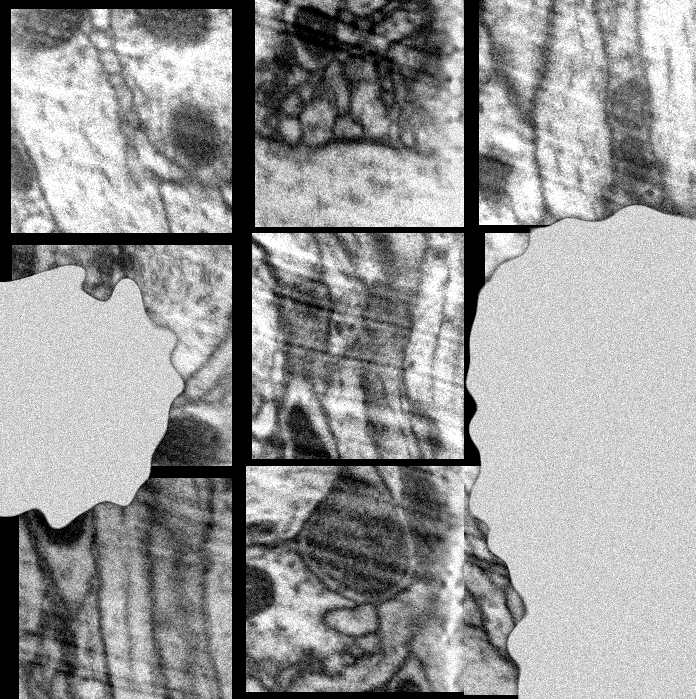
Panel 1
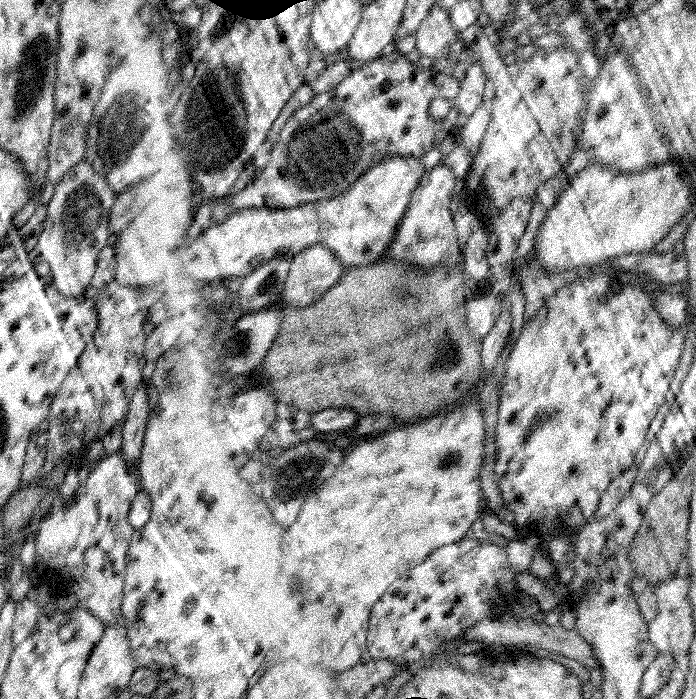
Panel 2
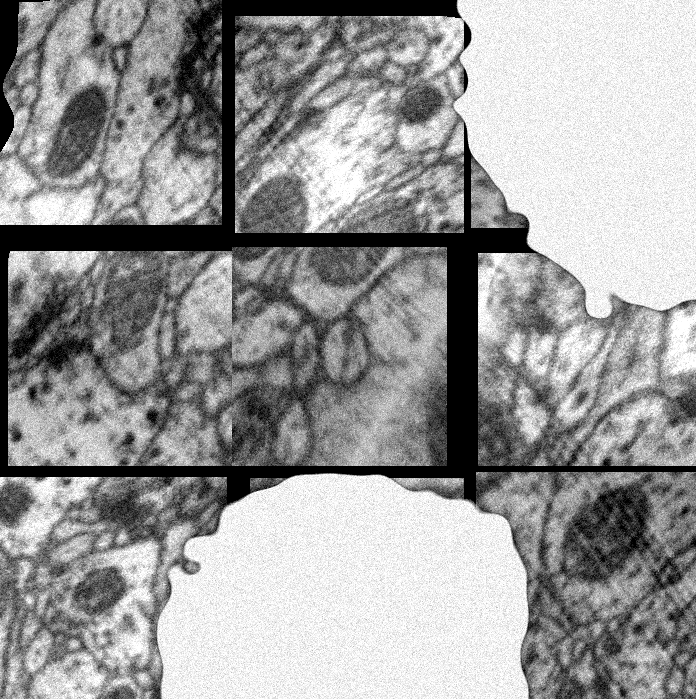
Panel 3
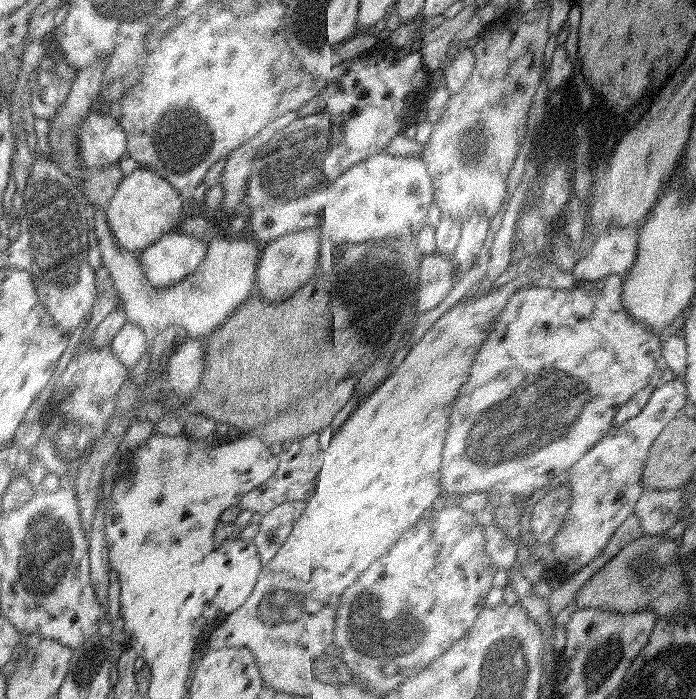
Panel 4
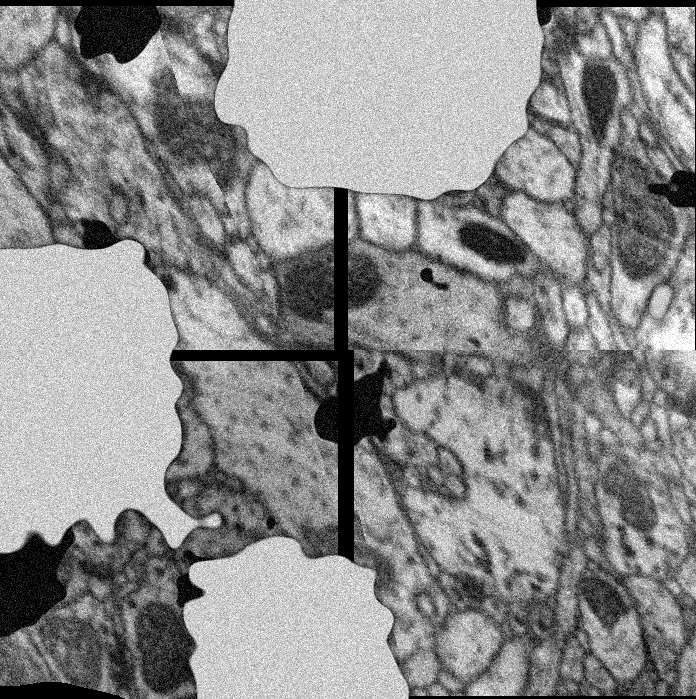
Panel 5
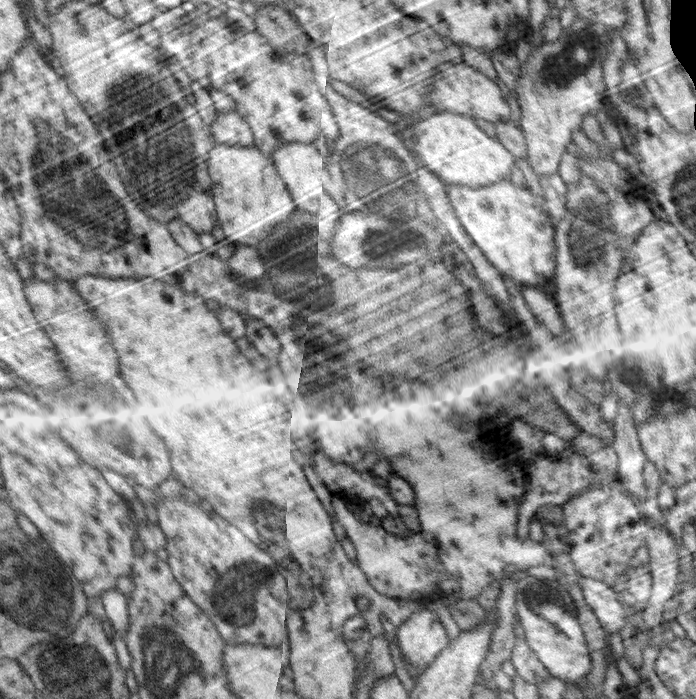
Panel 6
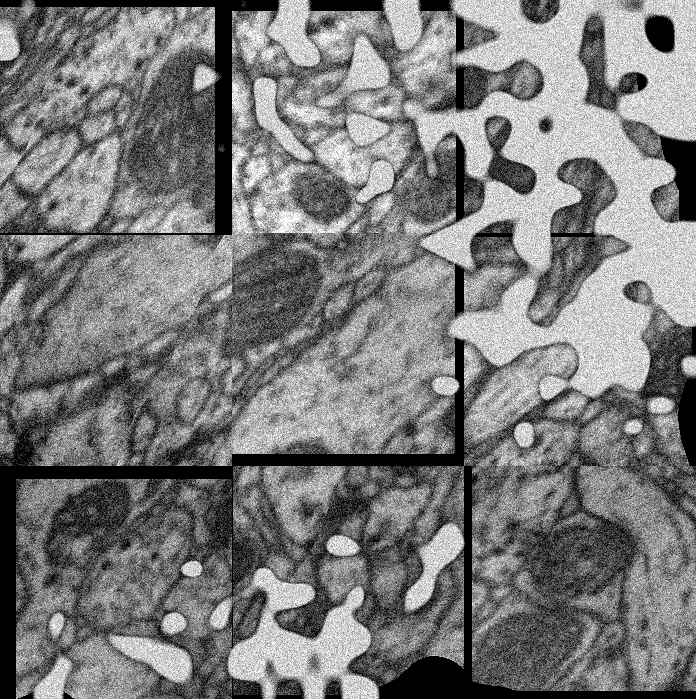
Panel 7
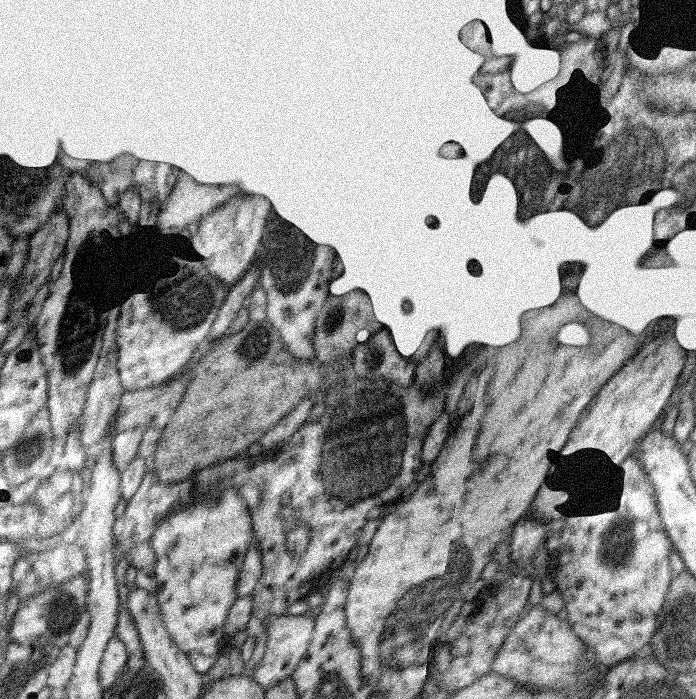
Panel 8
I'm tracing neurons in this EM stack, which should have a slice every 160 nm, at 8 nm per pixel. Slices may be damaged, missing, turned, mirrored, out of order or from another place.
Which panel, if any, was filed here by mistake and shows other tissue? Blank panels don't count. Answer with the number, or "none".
1

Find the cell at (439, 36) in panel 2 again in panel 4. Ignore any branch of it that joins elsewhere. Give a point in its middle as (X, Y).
(410, 4)

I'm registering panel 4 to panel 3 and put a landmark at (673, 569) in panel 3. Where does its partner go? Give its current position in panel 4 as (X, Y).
(619, 424)

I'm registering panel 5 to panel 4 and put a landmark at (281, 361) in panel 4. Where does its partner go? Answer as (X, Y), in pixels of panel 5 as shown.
(398, 302)

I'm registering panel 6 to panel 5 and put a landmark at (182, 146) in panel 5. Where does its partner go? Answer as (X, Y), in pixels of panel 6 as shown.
(144, 166)

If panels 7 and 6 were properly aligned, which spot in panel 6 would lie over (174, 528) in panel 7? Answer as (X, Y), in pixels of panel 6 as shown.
(189, 531)

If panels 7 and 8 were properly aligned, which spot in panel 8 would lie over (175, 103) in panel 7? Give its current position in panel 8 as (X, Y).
(509, 156)

